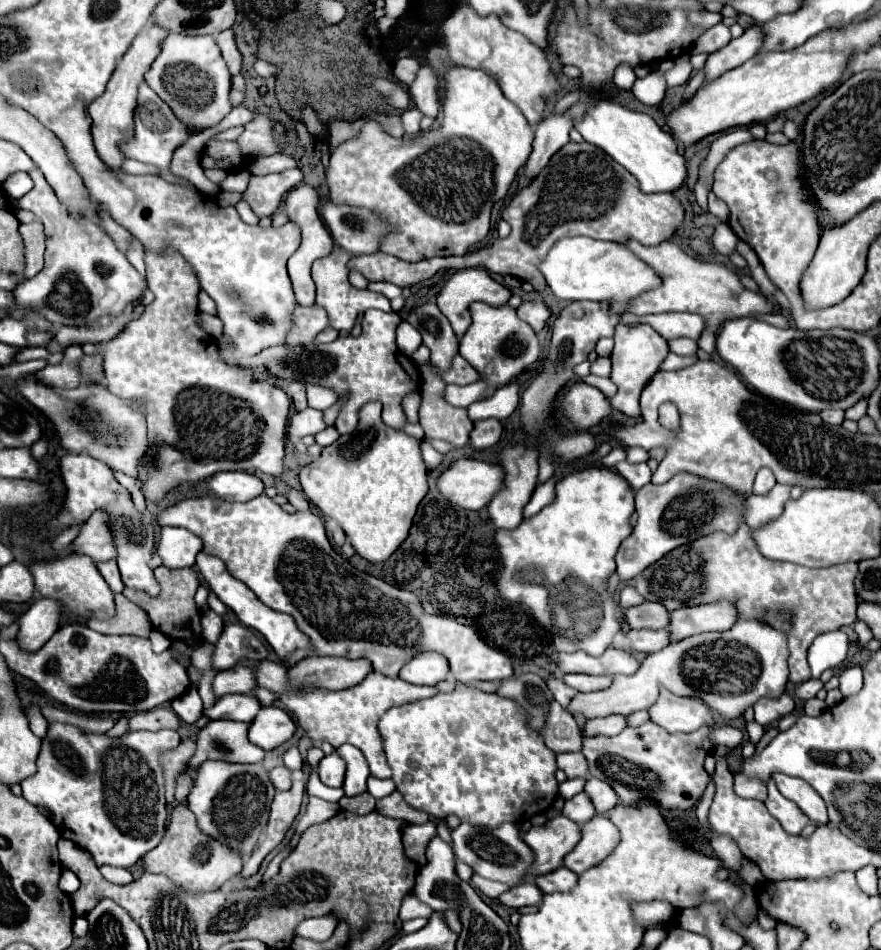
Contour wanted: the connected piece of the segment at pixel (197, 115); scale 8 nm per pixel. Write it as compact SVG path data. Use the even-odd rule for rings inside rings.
M170 34L162 44L162 54L146 72L146 84L168 104L174 114L194 130L216 126L230 110L232 74L220 54L214 36Z

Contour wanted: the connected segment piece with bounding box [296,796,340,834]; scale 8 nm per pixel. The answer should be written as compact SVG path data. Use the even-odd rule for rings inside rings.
M310 796L306 814L304 814L304 816L298 820L298 824L296 824L296 834L302 834L302 832L304 832L308 826L312 826L312 824L330 820L338 810L340 810L338 804L334 804L334 802L326 802L326 800L316 798L316 796Z

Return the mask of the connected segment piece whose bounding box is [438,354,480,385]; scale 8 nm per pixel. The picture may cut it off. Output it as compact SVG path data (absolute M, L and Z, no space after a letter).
M460 354L454 357L454 364L446 374L442 374L442 372L438 372L438 374L442 376L442 380L446 384L454 382L457 385L467 385L480 379L478 372Z

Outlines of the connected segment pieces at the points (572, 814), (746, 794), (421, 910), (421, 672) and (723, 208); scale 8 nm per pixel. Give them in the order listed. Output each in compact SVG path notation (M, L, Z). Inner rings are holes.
M580 792L574 798L570 798L570 800L564 802L562 814L568 816L570 820L578 822L578 824L586 824L588 820L592 820L596 816L596 808L594 808L590 796L584 794L584 792Z
M738 772L734 776L734 792L742 798L756 798L756 800L766 800L768 792L766 792L766 784L760 780L750 780L746 778L742 772Z
M410 892L410 894L404 898L402 908L400 908L400 920L402 920L402 922L412 920L412 918L416 918L416 916L430 918L432 914L434 914L434 910L432 910L428 904L422 904L414 892Z
M424 652L416 654L406 666L400 670L400 678L410 684L426 684L434 686L440 680L446 680L450 674L450 666L446 656L440 652Z
M708 194L708 212L710 214L714 214L716 218L720 218L720 220L728 220L728 206L722 202L722 200L718 200L718 196L716 194Z

